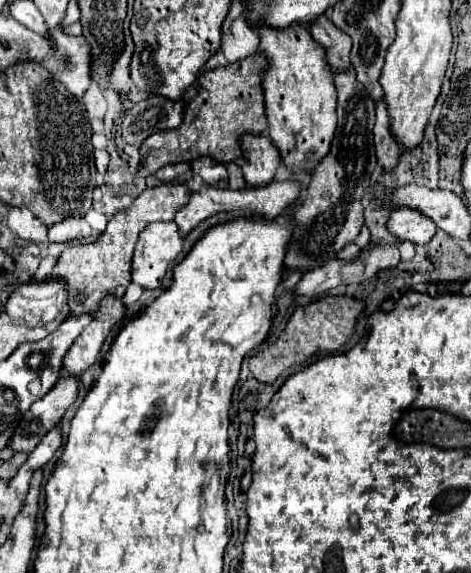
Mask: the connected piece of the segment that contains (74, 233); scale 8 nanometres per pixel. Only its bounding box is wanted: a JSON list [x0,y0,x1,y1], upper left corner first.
[48,219,90,243]

